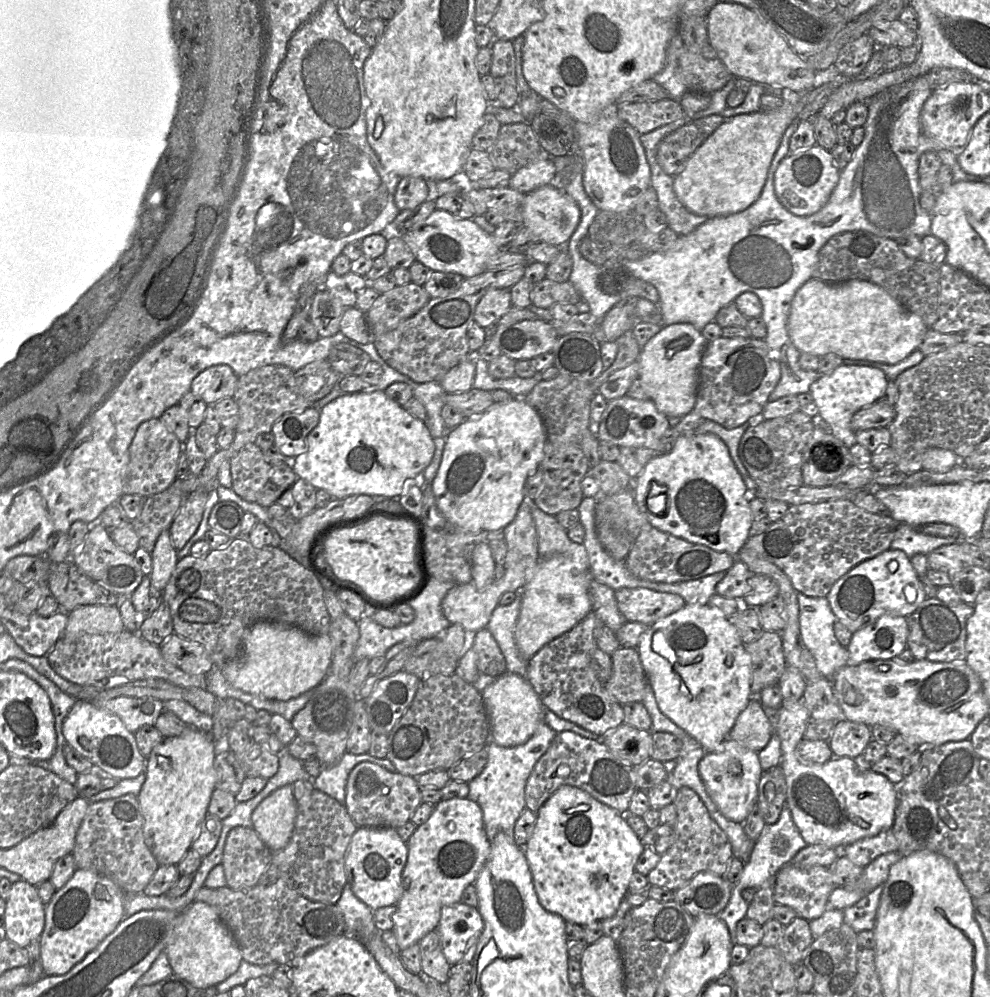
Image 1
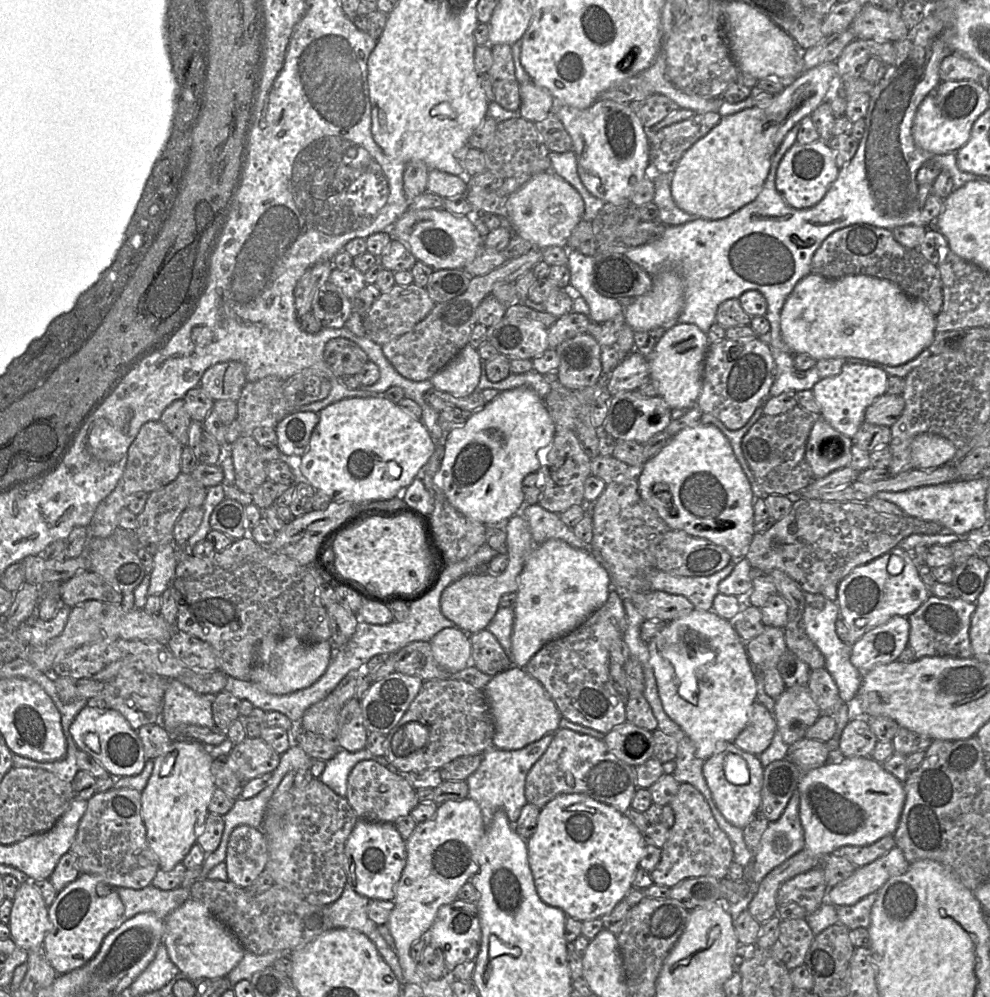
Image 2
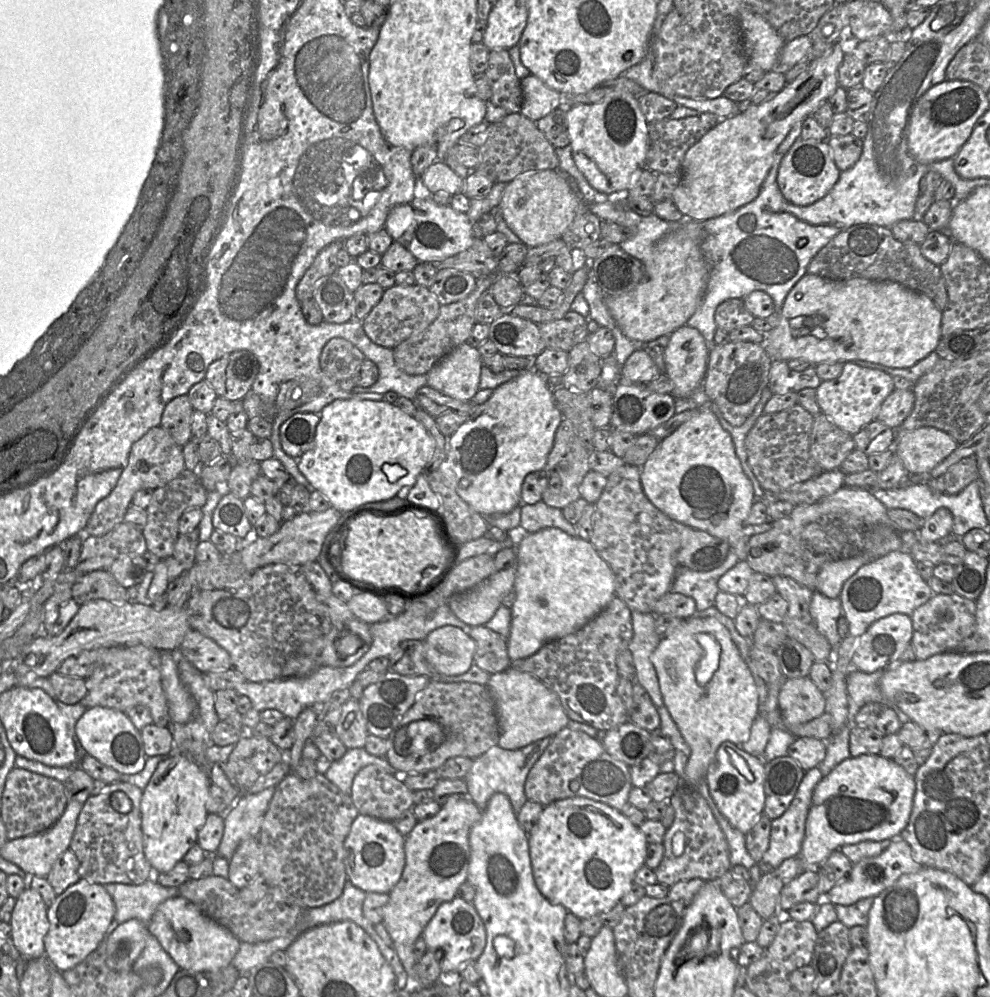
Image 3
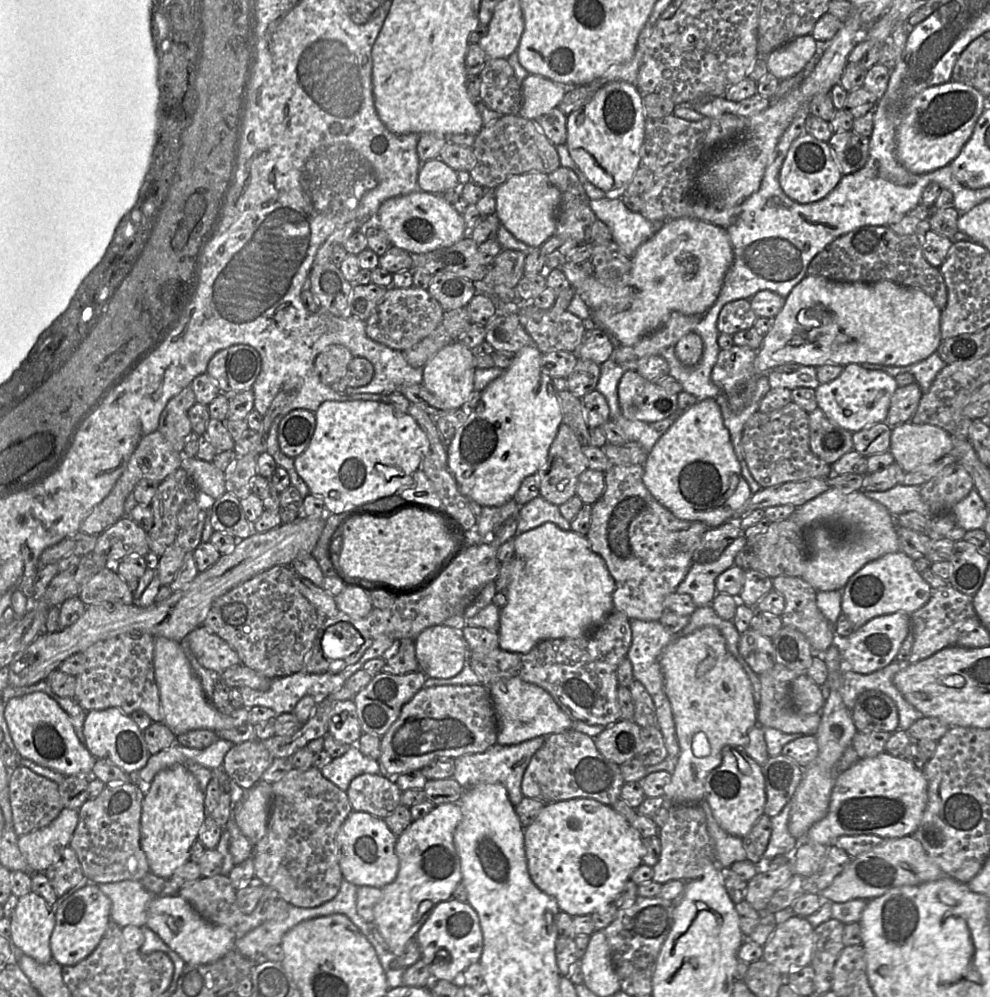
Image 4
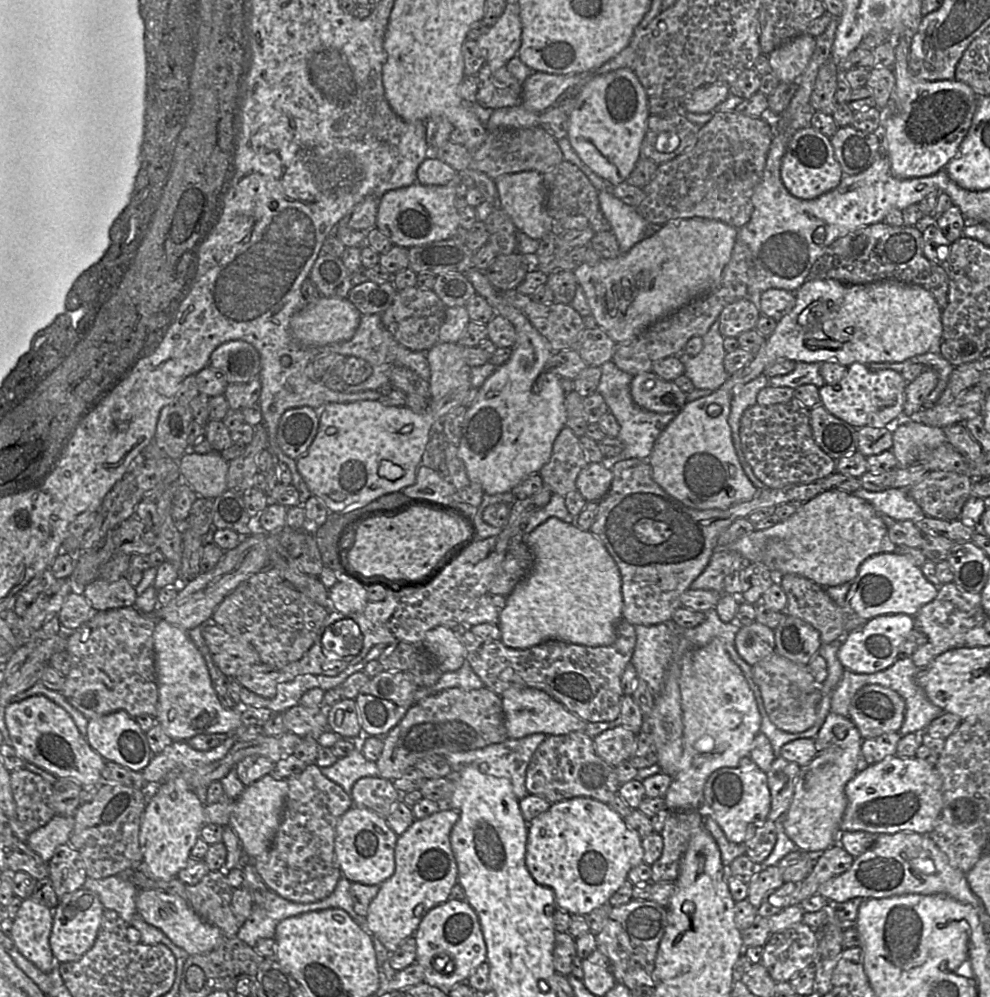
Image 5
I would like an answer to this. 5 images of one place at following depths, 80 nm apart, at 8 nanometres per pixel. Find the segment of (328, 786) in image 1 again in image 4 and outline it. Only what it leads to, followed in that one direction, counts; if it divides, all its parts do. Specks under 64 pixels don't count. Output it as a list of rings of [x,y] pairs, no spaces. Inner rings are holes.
[[[351,745],[348,751],[321,769],[322,775],[347,791],[351,781],[364,773],[384,775],[380,763],[376,759],[365,756],[357,746]]]

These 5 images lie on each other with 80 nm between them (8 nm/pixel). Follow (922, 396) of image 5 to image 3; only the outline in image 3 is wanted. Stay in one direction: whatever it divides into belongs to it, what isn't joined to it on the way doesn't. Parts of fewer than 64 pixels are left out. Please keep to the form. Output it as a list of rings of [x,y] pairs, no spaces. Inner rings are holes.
[[[895,389],[882,403],[876,420],[895,430],[911,413],[914,402],[912,389]]]

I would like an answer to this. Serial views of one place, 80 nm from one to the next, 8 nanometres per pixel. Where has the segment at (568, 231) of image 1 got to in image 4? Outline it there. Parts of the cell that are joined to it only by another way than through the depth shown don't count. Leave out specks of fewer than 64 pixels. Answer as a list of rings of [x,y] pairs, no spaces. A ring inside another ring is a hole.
[[[541,172],[513,175],[496,188],[496,215],[500,222],[518,240],[533,248],[541,247],[555,235],[560,202],[560,191]]]

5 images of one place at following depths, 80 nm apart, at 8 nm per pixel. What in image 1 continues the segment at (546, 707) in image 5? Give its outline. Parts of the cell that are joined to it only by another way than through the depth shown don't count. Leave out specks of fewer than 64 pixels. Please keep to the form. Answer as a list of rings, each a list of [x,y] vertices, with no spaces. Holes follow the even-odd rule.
[[[506,672],[488,685],[482,696],[490,723],[490,741],[499,746],[515,747],[526,743],[543,722],[545,707],[531,684],[519,675]]]

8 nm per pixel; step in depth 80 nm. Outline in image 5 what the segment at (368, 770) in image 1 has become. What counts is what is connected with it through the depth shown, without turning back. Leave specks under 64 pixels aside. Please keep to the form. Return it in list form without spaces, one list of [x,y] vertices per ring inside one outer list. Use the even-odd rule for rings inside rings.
[[[363,777],[355,782],[350,796],[354,805],[365,807],[386,817],[401,799],[393,781],[377,777]]]

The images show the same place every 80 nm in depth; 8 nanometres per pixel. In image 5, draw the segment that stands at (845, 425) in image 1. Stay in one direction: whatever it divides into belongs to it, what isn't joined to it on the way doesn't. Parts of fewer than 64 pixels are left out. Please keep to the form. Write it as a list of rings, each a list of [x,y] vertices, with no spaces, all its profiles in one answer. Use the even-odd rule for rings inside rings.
[[[854,362],[847,367],[847,373],[837,384],[820,387],[819,396],[829,413],[855,428],[881,428],[894,419],[902,420],[907,384],[899,372],[891,369],[870,370],[866,365]]]

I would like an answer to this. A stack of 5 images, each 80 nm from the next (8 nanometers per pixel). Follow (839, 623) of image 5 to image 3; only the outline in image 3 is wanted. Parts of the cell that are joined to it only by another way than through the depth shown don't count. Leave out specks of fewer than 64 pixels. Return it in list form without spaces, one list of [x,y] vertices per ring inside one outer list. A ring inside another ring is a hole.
[[[776,575],[772,579],[777,592],[788,603],[788,610],[782,621],[787,637],[804,645],[815,661],[827,663],[831,645],[818,632],[809,611],[813,591],[790,577]]]

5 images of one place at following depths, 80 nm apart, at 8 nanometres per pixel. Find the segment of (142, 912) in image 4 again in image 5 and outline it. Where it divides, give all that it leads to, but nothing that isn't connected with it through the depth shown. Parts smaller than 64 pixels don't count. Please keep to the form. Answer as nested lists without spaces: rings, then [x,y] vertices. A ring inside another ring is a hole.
[[[119,876],[104,879],[87,877],[83,887],[98,894],[105,909],[116,911],[130,926],[137,915],[136,897],[139,889]]]

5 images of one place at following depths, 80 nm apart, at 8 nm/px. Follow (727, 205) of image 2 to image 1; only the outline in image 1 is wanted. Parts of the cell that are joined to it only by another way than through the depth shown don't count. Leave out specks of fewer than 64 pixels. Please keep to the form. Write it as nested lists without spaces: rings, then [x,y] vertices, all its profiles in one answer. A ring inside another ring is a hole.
[[[785,92],[783,105],[772,111],[737,115],[725,120],[690,156],[682,172],[674,177],[674,192],[678,200],[692,213],[715,218],[735,214],[750,207],[759,198],[772,159],[789,125],[796,122],[795,104],[803,93]]]

